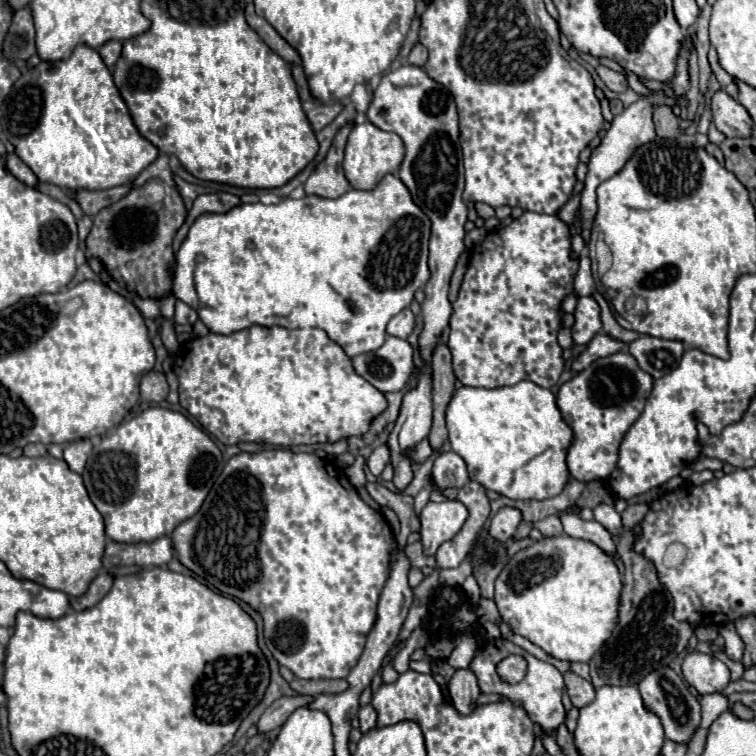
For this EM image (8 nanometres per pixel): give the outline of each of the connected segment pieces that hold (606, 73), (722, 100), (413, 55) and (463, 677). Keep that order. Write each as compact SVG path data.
M598 66L596 72L612 92L626 92L628 90L628 82L620 72L614 72L614 70L606 68L606 66Z
M724 90L714 92L710 102L712 118L716 128L728 138L750 138L750 130L754 126L748 110L728 96Z
M418 42L418 44L412 48L412 52L410 52L410 56L408 56L408 62L414 64L414 66L424 66L426 60L428 60L428 50Z
M470 668L456 670L452 680L448 682L448 690L450 690L450 698L460 714L470 714L474 710L474 706L476 706L474 702L480 696L480 688L478 688L476 674Z

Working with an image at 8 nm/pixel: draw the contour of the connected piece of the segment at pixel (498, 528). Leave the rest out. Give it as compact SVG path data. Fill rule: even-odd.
M504 506L494 514L494 518L490 522L490 534L496 540L510 540L520 522L522 522L522 512L518 508Z

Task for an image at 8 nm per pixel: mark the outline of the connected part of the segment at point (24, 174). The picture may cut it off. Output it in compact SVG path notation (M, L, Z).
M6 152L6 168L20 180L20 182L24 182L24 184L28 184L28 186L34 186L36 182L38 182L38 178L34 176L34 172L14 154L14 152Z

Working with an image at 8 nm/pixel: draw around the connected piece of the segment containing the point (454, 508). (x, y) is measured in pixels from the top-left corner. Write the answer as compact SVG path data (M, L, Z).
M458 500L428 502L420 512L420 540L424 544L424 552L436 554L440 544L452 540L460 532L466 518L468 508L464 508L464 504L460 504Z

